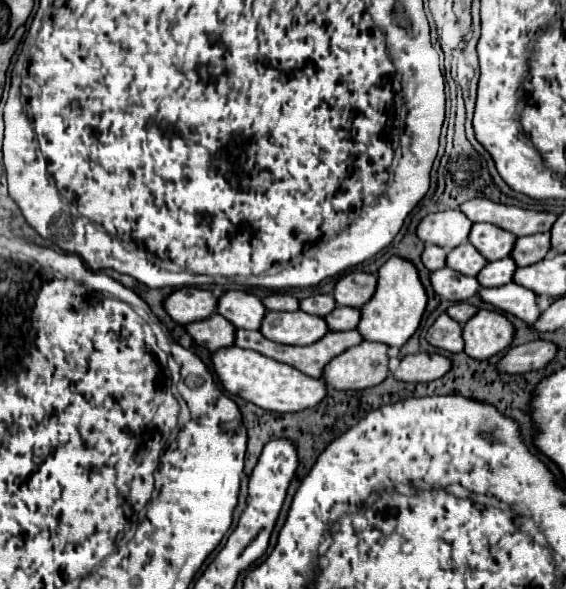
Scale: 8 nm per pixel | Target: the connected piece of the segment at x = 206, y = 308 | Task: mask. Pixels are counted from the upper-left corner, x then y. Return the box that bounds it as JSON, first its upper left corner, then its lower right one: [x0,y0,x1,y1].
[164,286,218,324]

